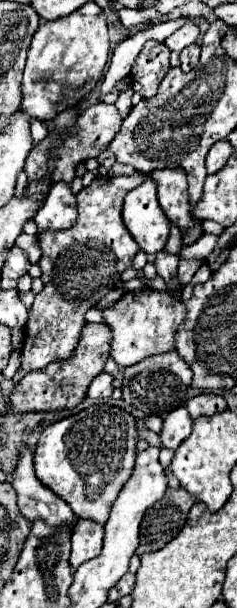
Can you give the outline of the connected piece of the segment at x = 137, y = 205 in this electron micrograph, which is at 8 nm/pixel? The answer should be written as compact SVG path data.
M146 176L142 186L130 190L122 204L122 218L138 246L146 254L154 254L166 246L170 222L156 200L156 182Z

